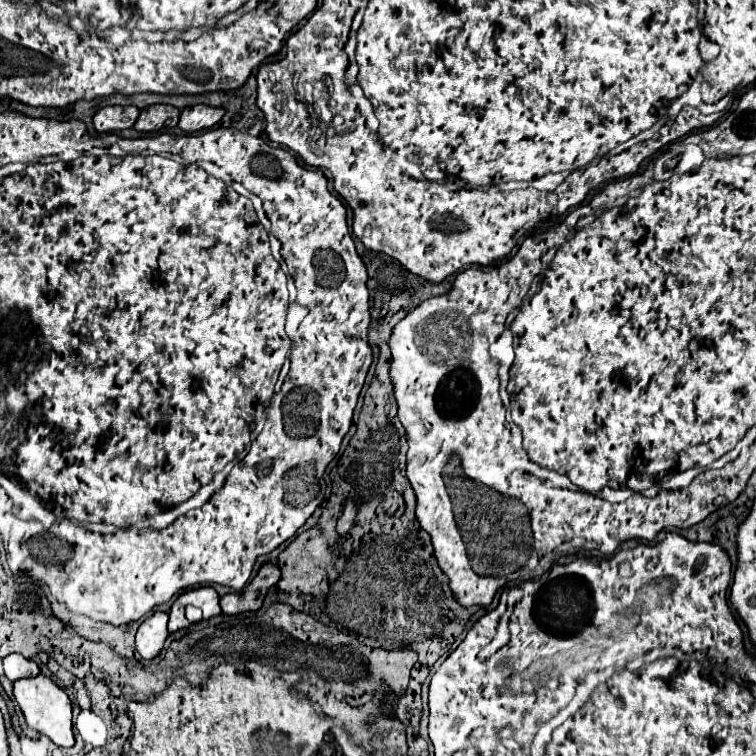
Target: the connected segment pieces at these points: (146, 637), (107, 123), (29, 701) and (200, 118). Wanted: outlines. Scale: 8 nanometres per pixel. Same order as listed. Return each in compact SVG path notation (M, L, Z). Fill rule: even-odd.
M156 611L152 617L148 617L146 621L142 621L142 625L138 627L136 633L136 651L144 657L144 659L154 659L166 639L168 639L168 613Z
M104 107L94 115L96 133L120 133L122 129L130 129L138 117L136 107Z
M36 675L30 679L20 679L14 681L14 697L16 703L20 705L28 727L36 729L38 733L46 735L52 743L58 747L72 747L74 745L74 735L72 735L72 703L68 695L46 675Z
M194 105L194 107L186 107L180 113L180 123L178 127L184 133L196 133L196 131L204 131L214 127L224 115L224 109L220 107L210 107L210 105Z

